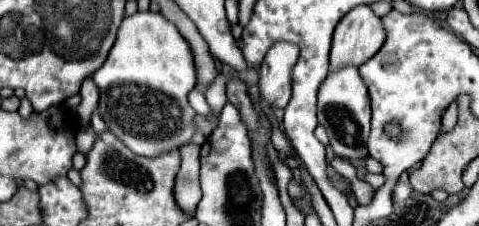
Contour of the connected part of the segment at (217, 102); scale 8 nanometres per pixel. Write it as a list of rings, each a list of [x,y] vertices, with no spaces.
[[[219,74],[219,76],[209,84],[209,88],[205,90],[205,98],[207,98],[209,106],[213,108],[215,116],[217,116],[217,114],[221,112],[221,108],[225,106],[225,84],[227,84],[227,80],[229,80],[229,76]]]

